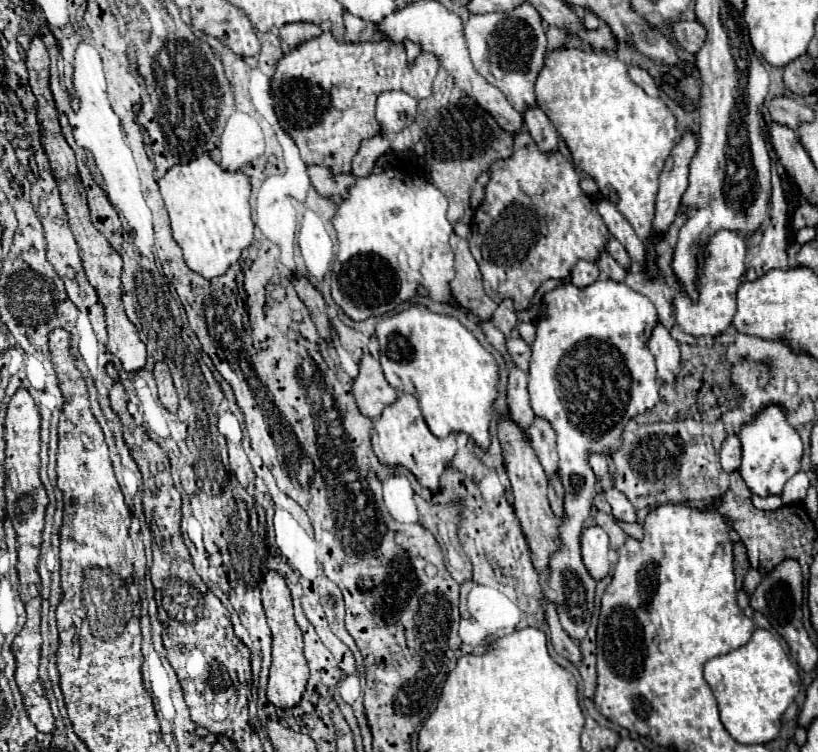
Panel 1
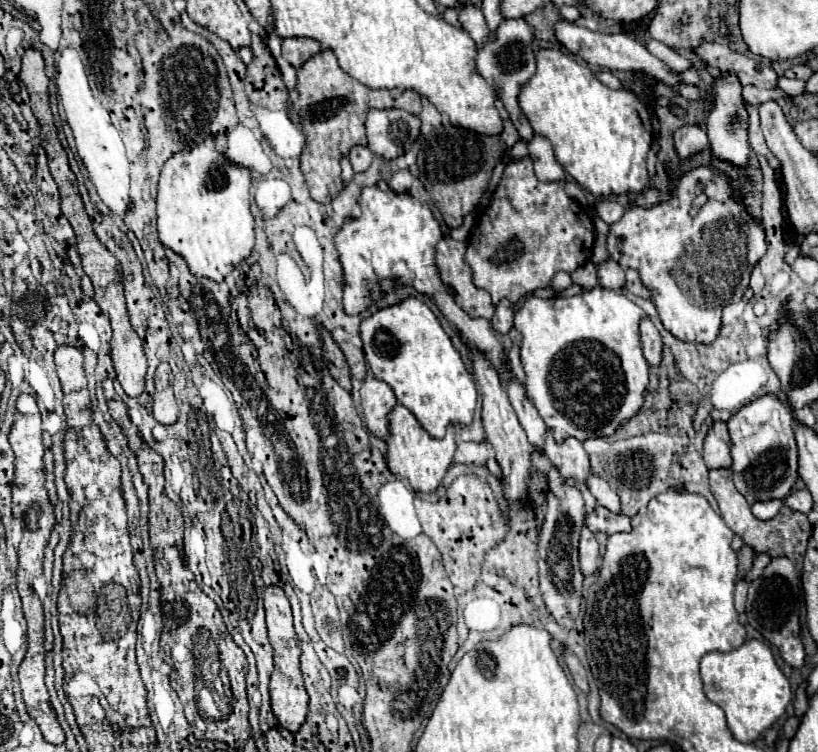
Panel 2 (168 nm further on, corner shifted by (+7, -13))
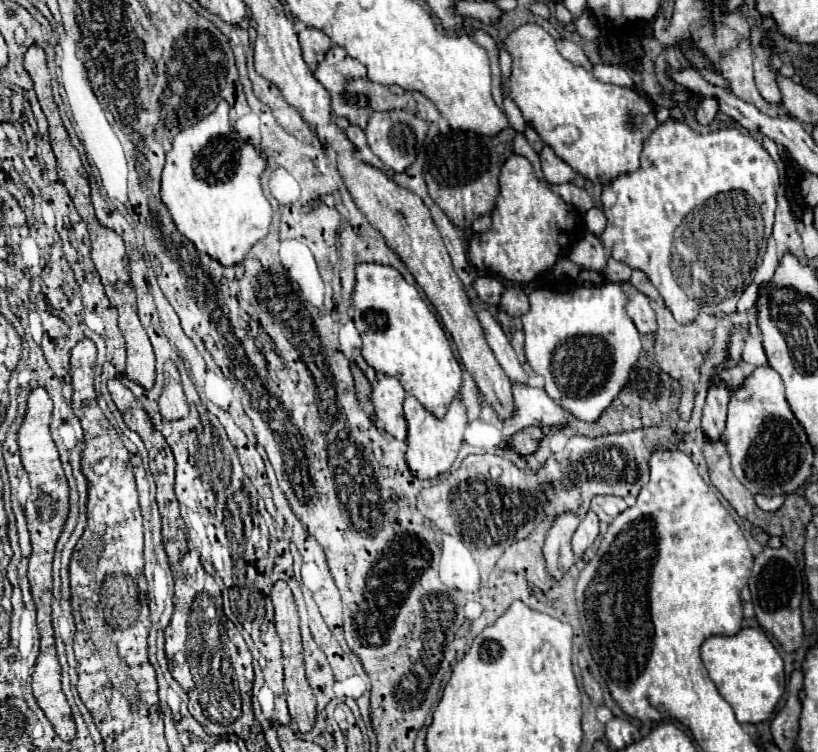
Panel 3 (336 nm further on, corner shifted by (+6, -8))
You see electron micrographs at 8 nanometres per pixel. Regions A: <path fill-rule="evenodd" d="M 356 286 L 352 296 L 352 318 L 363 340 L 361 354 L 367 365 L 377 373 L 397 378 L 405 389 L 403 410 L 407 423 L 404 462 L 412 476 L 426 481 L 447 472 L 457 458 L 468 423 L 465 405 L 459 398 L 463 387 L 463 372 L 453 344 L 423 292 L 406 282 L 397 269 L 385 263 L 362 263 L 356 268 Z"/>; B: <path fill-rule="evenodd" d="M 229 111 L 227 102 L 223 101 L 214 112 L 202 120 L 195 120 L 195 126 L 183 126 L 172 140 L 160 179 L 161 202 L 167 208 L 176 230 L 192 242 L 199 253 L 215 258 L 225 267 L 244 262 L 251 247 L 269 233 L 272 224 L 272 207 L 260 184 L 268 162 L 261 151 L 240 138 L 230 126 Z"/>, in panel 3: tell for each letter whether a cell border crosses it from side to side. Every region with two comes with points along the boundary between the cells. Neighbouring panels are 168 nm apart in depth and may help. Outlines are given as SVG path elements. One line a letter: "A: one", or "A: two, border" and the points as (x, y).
A: two, border (406, 395), (412, 395), (438, 418), (441, 418), (448, 409), (448, 406), (458, 398)
B: one

